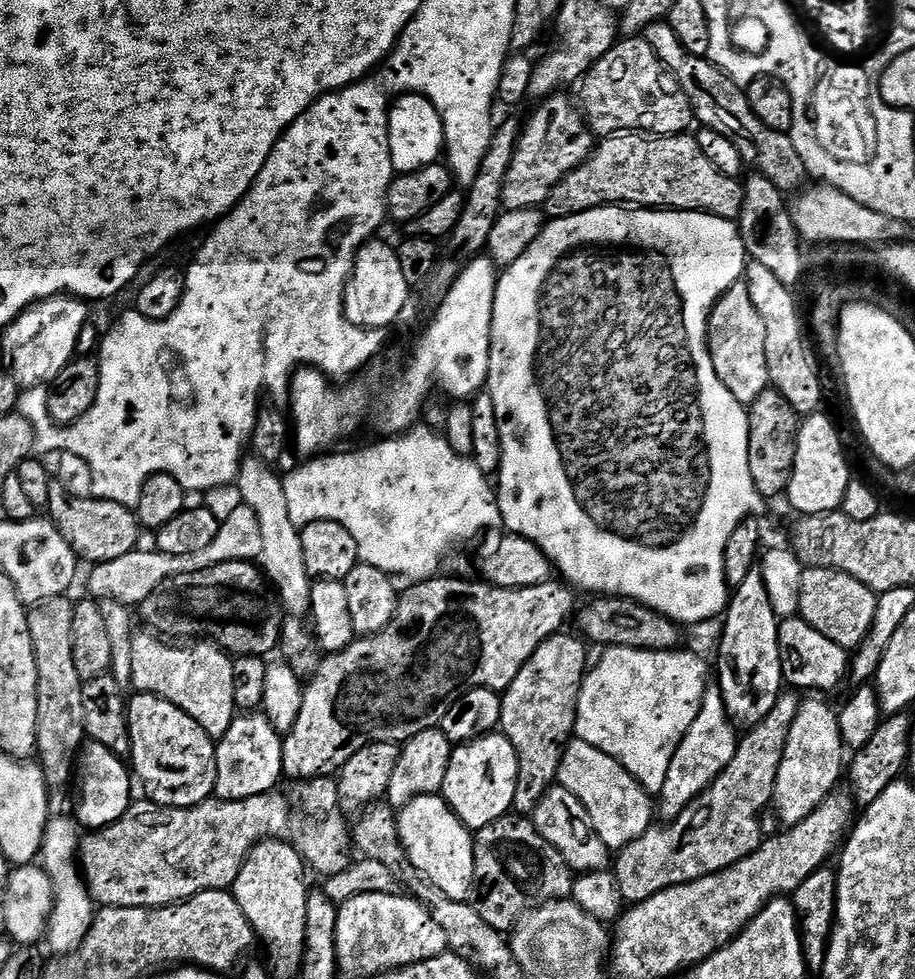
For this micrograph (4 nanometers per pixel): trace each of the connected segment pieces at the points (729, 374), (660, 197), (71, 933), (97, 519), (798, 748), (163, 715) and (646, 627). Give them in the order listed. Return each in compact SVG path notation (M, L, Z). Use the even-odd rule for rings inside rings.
M737 282L712 307L708 318L708 352L726 391L734 394L737 402L745 406L755 404L770 388L766 334L767 326L751 302L746 283Z
M640 134L613 136L616 137L606 141L596 153L593 151L583 161L582 166L573 167L567 176L563 176L552 186L548 199L542 205L543 211L549 217L567 218L580 212L588 212L591 208L605 206L643 206L649 210L709 212L712 216L730 221L735 221L739 217L744 198L741 181L720 173L699 148L699 139L696 136L692 137L692 134L655 138L645 138Z
M64 818L49 819L38 855L39 863L44 863L43 871L52 880L52 890L55 896L52 915L47 925L46 943L48 942L49 946L56 951L53 953L57 957L67 956L68 953L76 951L76 947L84 941L84 935L88 932L94 915L94 901L82 885L81 877L74 867L78 856L77 825L60 819Z
M58 478L53 479L49 486L47 515L62 534L62 538L66 538L66 542L72 547L77 557L81 561L92 560L91 563L97 565L136 550L141 543L139 540L142 529L135 511L109 500L91 499L83 500L80 496L68 496L63 482Z
M805 699L792 723L788 741L778 766L778 778L772 791L774 809L784 826L795 826L810 818L816 808L842 780L846 768L846 745L840 737L840 717L820 700ZM780 800L780 801L779 801Z
M140 692L133 700L129 699L126 711L132 743L130 768L135 779L144 783L143 795L164 808L193 808L195 804L205 803L216 790L216 744L213 737L208 736L206 730L202 730L202 726L198 726L198 722L181 708L150 692Z
M596 598L593 604L588 604L579 609L575 617L576 624L580 627L579 635L585 641L600 644L599 646L611 646L613 648L638 648L641 652L658 652L661 654L671 653L680 644L681 625L671 621L658 612L653 612L643 606L633 606L623 598Z

